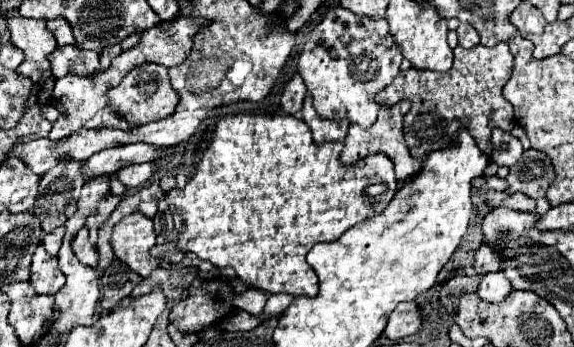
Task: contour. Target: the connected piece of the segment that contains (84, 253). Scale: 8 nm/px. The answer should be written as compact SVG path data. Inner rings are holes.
M87 227L79 229L79 233L73 237L71 241L71 247L73 247L73 253L75 257L83 263L83 265L89 265L89 267L95 267L97 265L97 251L95 247L89 243L89 231Z

